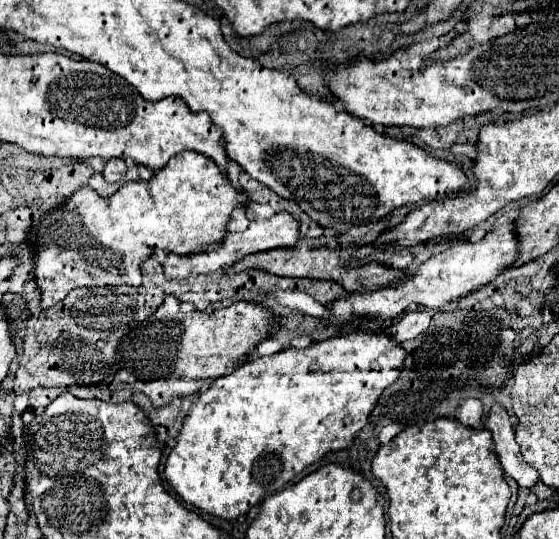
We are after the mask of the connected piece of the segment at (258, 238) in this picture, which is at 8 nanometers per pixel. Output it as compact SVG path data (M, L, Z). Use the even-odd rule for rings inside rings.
M276 212L272 218L266 220L252 220L250 226L244 232L234 232L234 234L226 234L222 242L218 242L214 248L210 248L208 252L198 252L198 254L188 254L188 256L178 256L178 254L168 254L164 266L164 274L168 278L188 278L194 274L208 274L208 272L216 272L220 268L228 268L234 262L238 262L240 258L254 254L254 252L264 252L264 250L274 250L280 246L294 246L300 240L300 224L298 220L290 214L290 212Z

